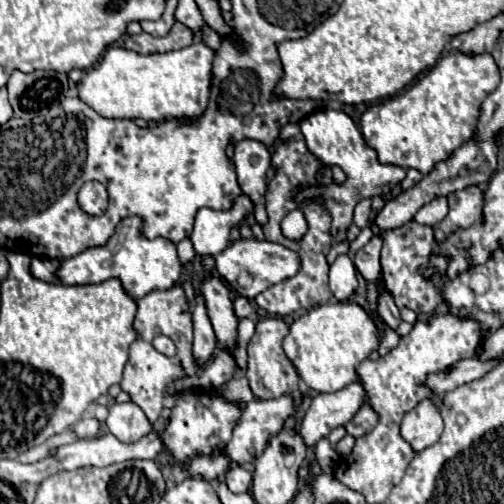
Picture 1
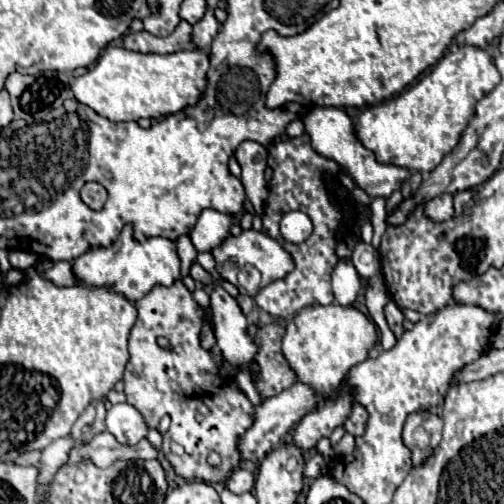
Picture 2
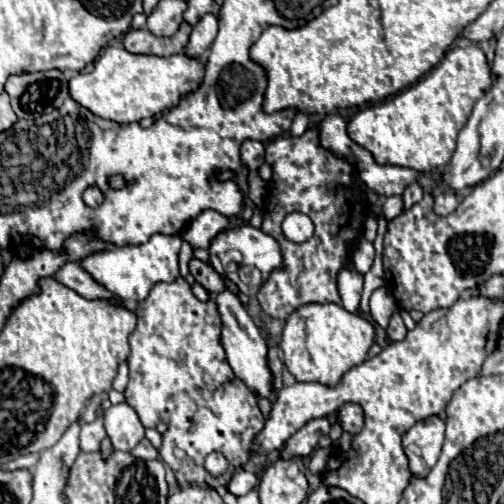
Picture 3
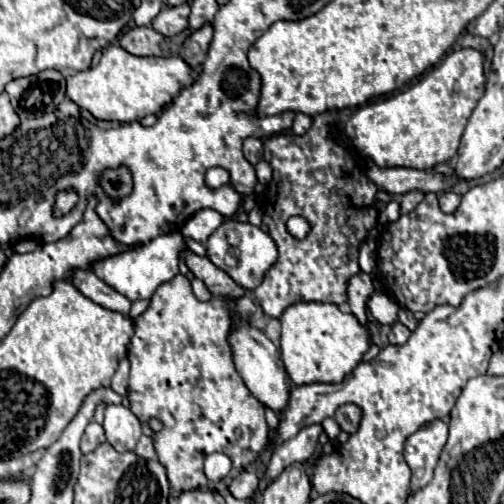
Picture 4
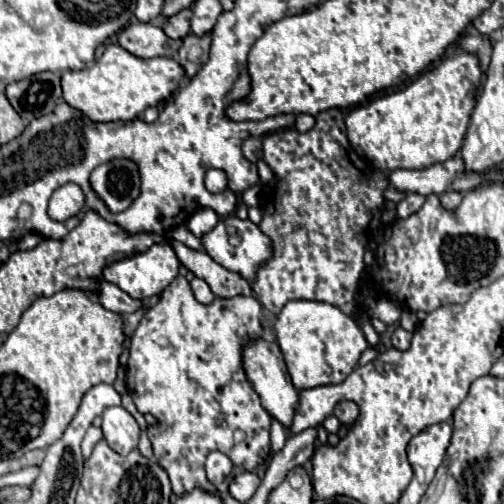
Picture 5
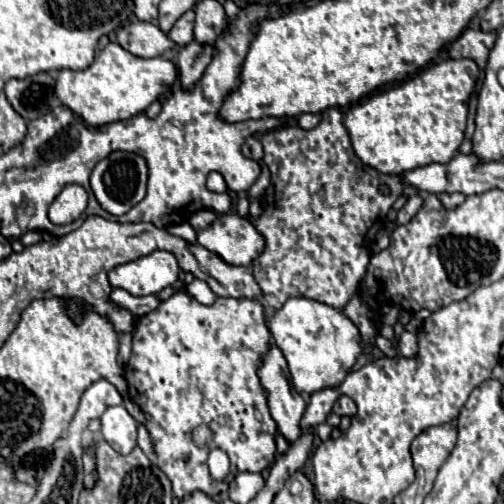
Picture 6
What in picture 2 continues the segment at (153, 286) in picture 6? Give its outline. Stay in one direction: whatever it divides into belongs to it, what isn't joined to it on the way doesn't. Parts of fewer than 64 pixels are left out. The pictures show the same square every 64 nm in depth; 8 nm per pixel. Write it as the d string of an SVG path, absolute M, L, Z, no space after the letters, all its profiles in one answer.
M126 226L120 234L120 238L108 246L108 248L92 248L84 252L82 256L72 262L74 274L86 284L94 288L108 288L120 296L124 296L130 302L136 302L144 298L152 286L164 284L170 286L180 278L180 260L176 254L176 244L174 240L168 238L148 238L146 242L136 242L132 238L132 228Z

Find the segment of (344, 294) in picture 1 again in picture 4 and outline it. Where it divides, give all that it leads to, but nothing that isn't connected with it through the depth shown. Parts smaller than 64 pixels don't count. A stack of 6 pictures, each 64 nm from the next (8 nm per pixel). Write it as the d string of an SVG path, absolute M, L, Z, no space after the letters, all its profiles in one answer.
M356 274L354 278L350 278L348 282L348 304L352 308L352 314L358 318L360 324L368 324L366 318L366 302L370 300L370 296L376 292L372 276L370 274Z

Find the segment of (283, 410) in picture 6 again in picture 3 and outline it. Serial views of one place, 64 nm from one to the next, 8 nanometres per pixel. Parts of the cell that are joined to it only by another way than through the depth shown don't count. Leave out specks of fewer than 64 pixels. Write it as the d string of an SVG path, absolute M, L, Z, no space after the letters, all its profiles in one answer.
M224 290L216 296L218 312L222 316L222 344L226 350L226 358L234 370L234 374L258 396L268 398L270 402L276 400L274 388L272 388L272 370L268 368L268 340L260 332L260 328L252 322L246 308L242 306L240 298L232 294L230 290Z

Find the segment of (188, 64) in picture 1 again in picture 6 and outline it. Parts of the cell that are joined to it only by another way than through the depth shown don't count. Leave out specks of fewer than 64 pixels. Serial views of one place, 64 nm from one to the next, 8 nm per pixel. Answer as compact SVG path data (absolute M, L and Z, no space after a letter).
M110 42L98 50L90 68L74 72L60 70L56 76L56 98L82 116L90 126L104 126L110 122L132 118L144 112L154 100L158 100L176 80L176 68L164 58L140 58L124 50L120 44Z

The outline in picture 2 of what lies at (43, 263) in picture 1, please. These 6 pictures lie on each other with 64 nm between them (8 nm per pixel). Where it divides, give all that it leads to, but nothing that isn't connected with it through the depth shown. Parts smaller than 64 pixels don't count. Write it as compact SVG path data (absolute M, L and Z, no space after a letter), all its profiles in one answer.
M44 262L44 264L38 264L38 270L48 278L52 280L56 286L80 286L82 280L78 280L74 276L74 270L72 270L72 262Z

